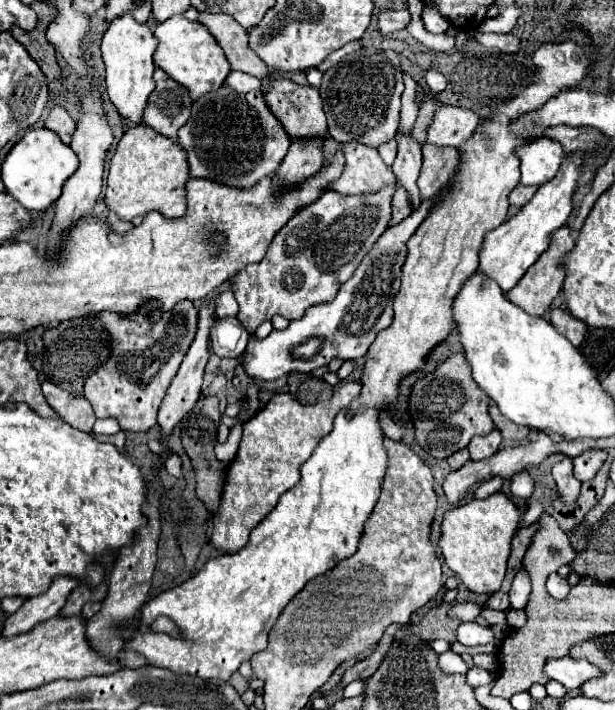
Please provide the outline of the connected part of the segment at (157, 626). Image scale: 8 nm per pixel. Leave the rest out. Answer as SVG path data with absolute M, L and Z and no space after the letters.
M157 617L153 623L153 631L165 631L169 635L177 635L177 625L169 617Z

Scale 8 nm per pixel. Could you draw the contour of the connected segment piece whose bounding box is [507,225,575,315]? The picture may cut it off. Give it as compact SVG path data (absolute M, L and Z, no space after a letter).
M565 225L561 229L557 229L551 237L551 243L547 247L547 251L541 253L541 257L527 269L525 277L507 293L507 297L519 305L521 309L525 309L529 315L543 315L553 299L557 297L557 293L561 291L561 285L563 285L563 277L565 277L565 269L563 269L563 257L565 253L569 253L571 249L575 247L575 239L571 237L571 229Z

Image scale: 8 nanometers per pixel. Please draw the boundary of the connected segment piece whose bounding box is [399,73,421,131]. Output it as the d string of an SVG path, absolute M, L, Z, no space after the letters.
M403 75L403 81L405 81L405 91L403 91L403 107L401 107L401 123L399 123L399 129L409 129L413 127L415 119L419 117L419 103L415 99L417 95L417 83L413 81L411 75Z

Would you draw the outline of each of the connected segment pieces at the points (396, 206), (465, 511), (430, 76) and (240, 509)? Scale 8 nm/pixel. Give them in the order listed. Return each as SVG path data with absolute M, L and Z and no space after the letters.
M401 187L395 191L395 195L393 195L393 217L391 217L391 223L389 225L401 223L411 213L411 205L409 205L409 199L407 197L409 195Z
M493 493L487 499L471 499L445 513L441 523L439 549L447 567L463 581L473 593L493 593L501 587L511 539L519 527L517 505L505 493Z
M427 71L427 73L425 73L425 81L429 83L429 89L431 89L431 93L427 93L427 95L439 93L439 91L443 91L445 85L447 85L445 77L443 77L441 73L437 73L437 71Z
M359 381L339 385L329 401L301 405L289 393L279 393L243 425L243 439L235 459L227 465L219 509L213 515L211 543L223 553L241 549L251 529L277 505L279 497L299 481L301 465L311 457L319 441L333 429L335 415L361 395Z

